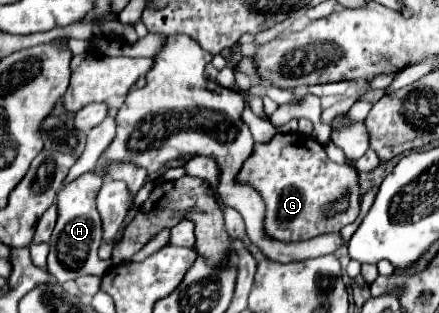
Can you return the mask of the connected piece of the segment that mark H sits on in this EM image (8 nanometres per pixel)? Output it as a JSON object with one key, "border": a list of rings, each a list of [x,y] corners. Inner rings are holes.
{"border":[[[87,172],[75,178],[73,182],[65,184],[57,194],[57,224],[53,228],[51,240],[49,240],[49,258],[47,268],[57,278],[59,284],[67,280],[77,280],[79,276],[93,274],[93,276],[105,276],[109,270],[109,262],[101,260],[97,250],[101,244],[101,218],[97,212],[97,192],[103,184],[103,178],[99,174]]]}

